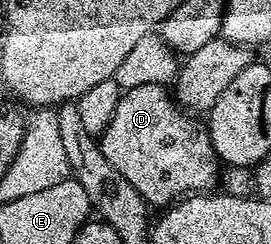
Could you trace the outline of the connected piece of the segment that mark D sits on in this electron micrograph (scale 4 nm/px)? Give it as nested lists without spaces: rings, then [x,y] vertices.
[[[131,85],[122,92],[119,107],[115,107],[115,115],[107,131],[101,133],[100,147],[111,166],[135,187],[149,207],[168,207],[190,195],[212,190],[219,181],[219,158],[213,150],[208,128],[196,120],[200,121],[177,104],[174,94],[166,86]]]

